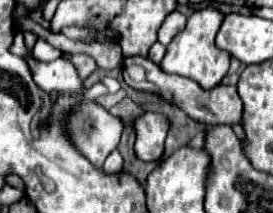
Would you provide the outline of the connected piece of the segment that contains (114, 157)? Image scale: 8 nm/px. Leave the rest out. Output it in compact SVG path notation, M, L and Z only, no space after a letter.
M114 150L110 155L108 155L108 159L104 161L104 167L102 167L102 171L104 171L106 175L118 174L118 164L121 160L122 159L119 155L119 152L117 150Z

